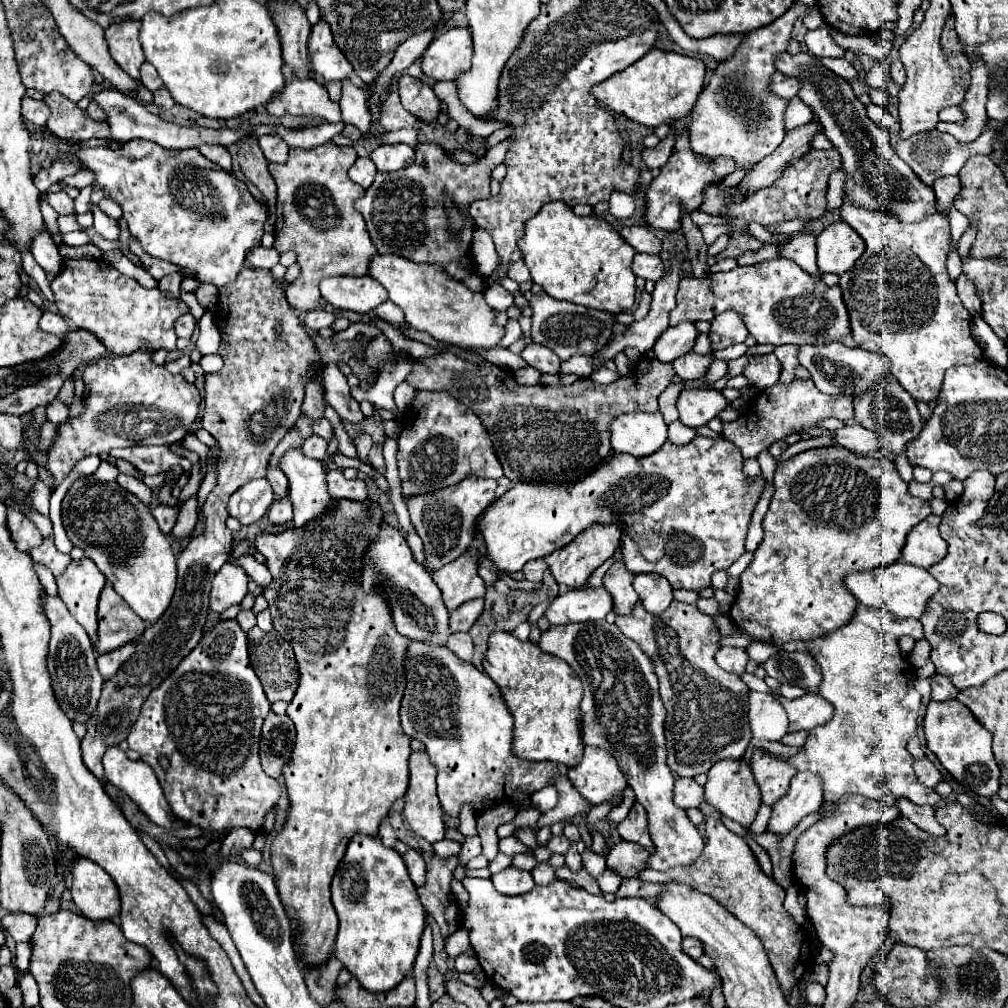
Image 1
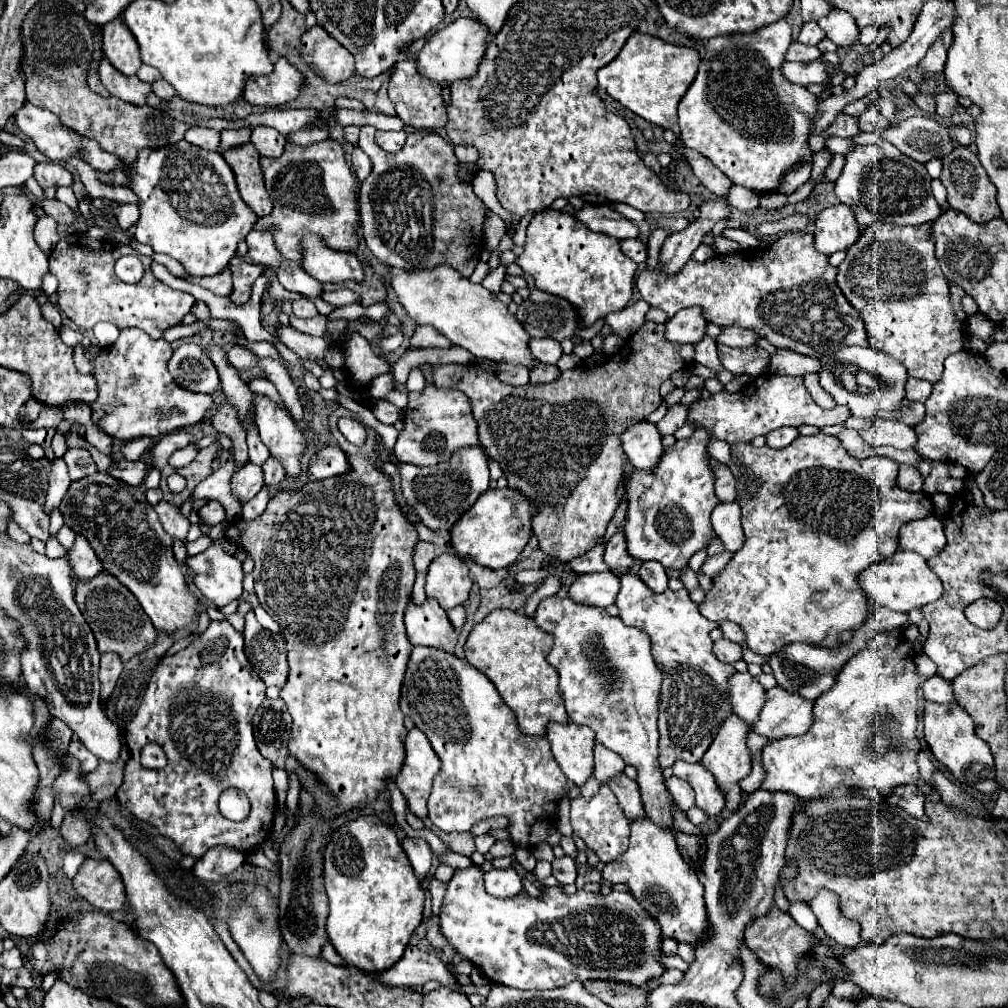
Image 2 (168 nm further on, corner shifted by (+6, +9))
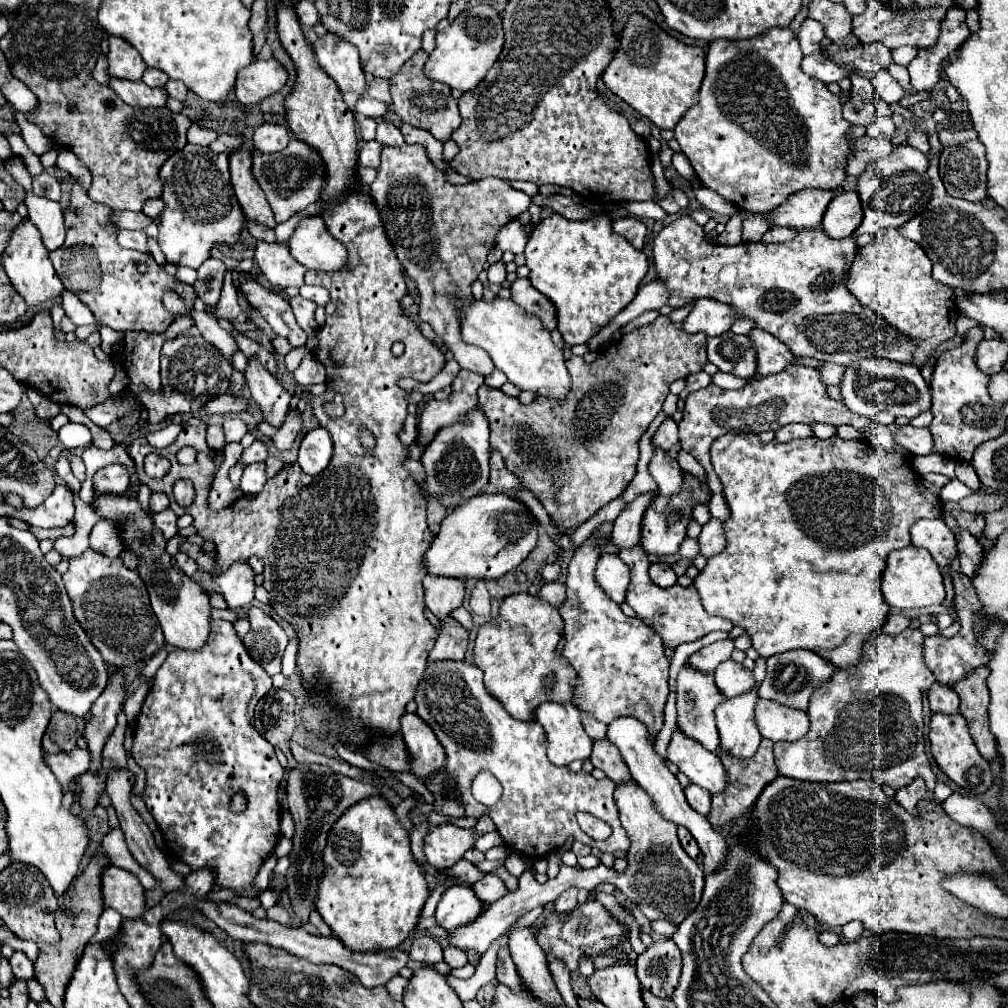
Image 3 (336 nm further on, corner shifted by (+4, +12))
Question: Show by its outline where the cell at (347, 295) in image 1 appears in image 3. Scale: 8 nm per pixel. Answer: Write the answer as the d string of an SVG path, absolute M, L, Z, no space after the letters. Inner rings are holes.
M305 218L289 238L293 258L309 270L335 272L347 266L345 246L333 238L323 218Z

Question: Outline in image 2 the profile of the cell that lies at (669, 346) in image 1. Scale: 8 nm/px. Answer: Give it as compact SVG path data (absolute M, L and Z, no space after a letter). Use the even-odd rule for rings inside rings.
M683 309L679 311L675 317L671 317L671 321L665 325L665 339L671 343L699 343L705 337L705 327L707 327L707 319L703 317L703 309Z

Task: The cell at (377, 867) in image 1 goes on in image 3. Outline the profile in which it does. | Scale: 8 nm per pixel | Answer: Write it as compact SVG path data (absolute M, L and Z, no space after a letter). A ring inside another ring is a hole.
M373 796L357 806L351 806L333 826L325 848L325 878L317 892L317 910L345 948L353 952L379 952L399 948L417 926L423 904L427 902L429 886L423 868L415 862L409 848L409 832L399 824L393 808L385 798Z

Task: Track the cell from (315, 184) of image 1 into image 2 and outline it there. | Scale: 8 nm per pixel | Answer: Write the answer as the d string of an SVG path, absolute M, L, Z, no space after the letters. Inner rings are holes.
M325 139L307 147L287 143L285 151L277 159L261 159L261 171L265 177L265 187L267 193L273 201L273 211L269 217L257 219L253 229L257 231L267 231L269 227L277 227L275 233L275 245L277 249L289 259L301 263L301 251L299 251L299 241L305 233L317 233L321 235L329 247L341 249L341 251L355 251L357 249L357 203L355 203L355 177L345 161L343 149L337 141Z

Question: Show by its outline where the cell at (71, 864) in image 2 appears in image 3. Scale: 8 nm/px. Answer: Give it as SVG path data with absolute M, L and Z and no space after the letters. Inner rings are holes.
M119 828L111 830L105 836L105 840L103 840L103 854L105 854L105 858L109 858L111 864L115 864L119 868L125 868L125 870L129 870L131 874L135 874L139 878L141 866L129 854L129 848L125 846L125 838L123 838L123 834L121 834Z

